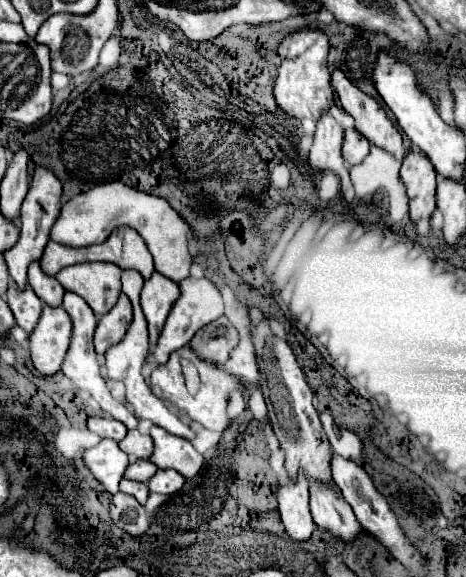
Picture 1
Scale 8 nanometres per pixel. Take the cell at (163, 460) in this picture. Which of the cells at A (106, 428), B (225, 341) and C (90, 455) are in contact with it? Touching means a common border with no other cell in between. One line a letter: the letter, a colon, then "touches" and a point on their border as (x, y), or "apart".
A: apart
B: apart
C: apart

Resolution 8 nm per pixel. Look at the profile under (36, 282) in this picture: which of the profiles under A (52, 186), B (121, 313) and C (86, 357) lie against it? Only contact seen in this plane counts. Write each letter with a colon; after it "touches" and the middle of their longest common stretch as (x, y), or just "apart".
A: touches (28, 269)
B: apart
C: touches (62, 298)

